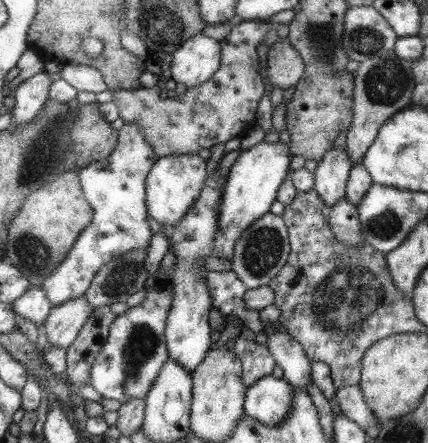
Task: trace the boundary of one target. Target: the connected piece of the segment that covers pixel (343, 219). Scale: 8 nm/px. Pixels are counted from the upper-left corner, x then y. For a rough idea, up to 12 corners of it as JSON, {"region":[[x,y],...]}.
{"region":[[343,197],[328,208],[327,225],[345,247],[361,245],[356,205]]}

